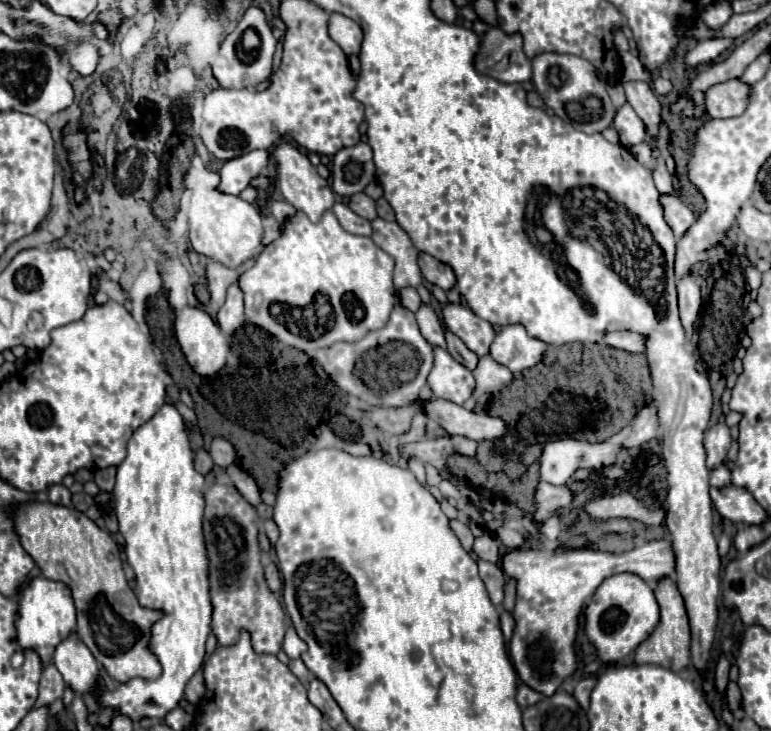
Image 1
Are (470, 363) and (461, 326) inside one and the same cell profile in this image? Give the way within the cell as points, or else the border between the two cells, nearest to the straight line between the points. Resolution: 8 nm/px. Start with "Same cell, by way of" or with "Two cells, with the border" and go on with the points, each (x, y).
Two cells, with the border (446, 330), (459, 337), (480, 358)

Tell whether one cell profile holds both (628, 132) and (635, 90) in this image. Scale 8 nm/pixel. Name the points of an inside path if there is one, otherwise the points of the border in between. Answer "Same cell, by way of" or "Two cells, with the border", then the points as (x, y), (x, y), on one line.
Two cells, with the border (626, 102), (629, 102), (629, 105), (633, 107), (635, 113), (637, 113), (637, 115), (643, 120), (643, 123), (647, 128), (648, 137)

